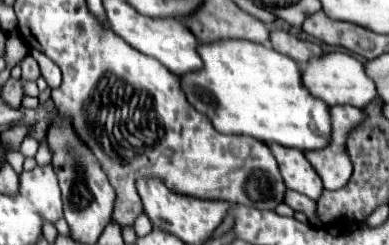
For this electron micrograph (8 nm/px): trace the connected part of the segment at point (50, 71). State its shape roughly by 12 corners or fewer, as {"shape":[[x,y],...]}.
{"shape":[[33,50],[49,88],[61,84],[61,70],[43,52]]}

